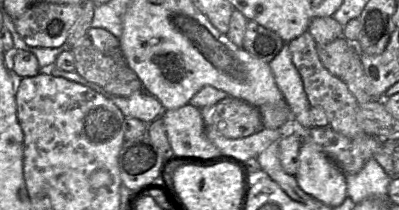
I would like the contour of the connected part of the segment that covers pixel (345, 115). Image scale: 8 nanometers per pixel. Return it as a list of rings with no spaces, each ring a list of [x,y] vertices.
[[[306,31],[286,44],[288,44],[293,64],[301,75],[310,108],[312,106],[323,109],[329,120],[329,126],[338,133],[350,138],[365,135],[356,119],[358,106],[356,98],[345,82],[331,74],[322,64],[317,53],[317,42],[312,35]]]

